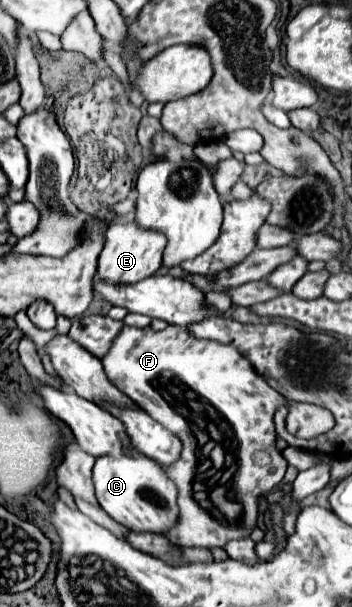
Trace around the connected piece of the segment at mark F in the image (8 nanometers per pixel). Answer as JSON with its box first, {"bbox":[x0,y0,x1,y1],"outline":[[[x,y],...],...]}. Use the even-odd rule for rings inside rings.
{"bbox":[102,326,334,548],"outline":[[[124,326],[120,334],[112,340],[110,350],[102,358],[104,372],[108,380],[126,394],[134,404],[144,408],[154,420],[158,420],[162,426],[166,426],[170,432],[174,432],[182,440],[182,454],[176,462],[170,466],[164,466],[166,476],[176,484],[178,488],[178,522],[166,532],[164,536],[178,546],[202,546],[202,548],[214,548],[224,546],[228,540],[236,538],[248,538],[252,528],[256,526],[258,518],[258,498],[272,490],[286,472],[286,460],[276,450],[276,432],[274,432],[274,414],[278,406],[288,408],[288,432],[298,438],[314,438],[322,432],[330,430],[334,426],[334,418],[324,408],[318,408],[314,404],[300,404],[292,402],[288,404],[288,398],[280,396],[274,388],[268,386],[250,366],[250,362],[236,352],[230,346],[208,342],[208,340],[194,340],[184,326],[168,326],[166,330],[154,332],[152,328],[132,328]],[[220,436],[224,436],[224,458],[232,458],[232,468],[222,466],[222,462],[214,462],[212,456],[204,454],[204,446],[216,440],[220,444]],[[216,498],[226,506],[226,502],[238,504],[242,510],[226,518],[216,508]]]}

